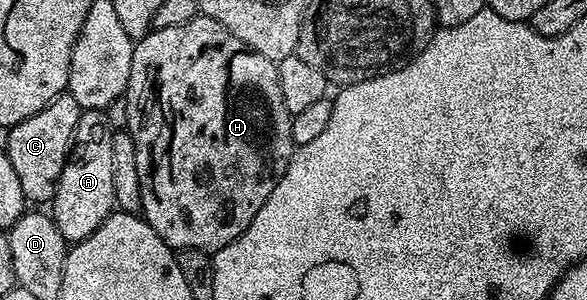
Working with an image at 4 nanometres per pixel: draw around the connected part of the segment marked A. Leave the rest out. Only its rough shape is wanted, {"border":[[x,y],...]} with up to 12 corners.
{"border":[[82,110],[51,204],[70,244],[115,210],[114,130]]}

